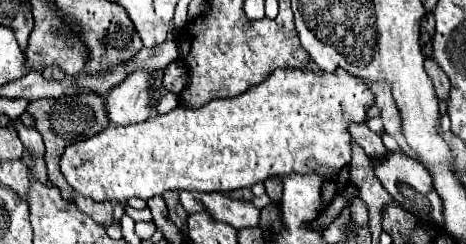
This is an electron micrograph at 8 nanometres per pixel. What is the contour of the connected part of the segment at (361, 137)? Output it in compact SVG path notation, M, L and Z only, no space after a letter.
M351 122L349 124L349 134L351 138L367 152L367 156L375 158L375 156L381 156L385 154L385 146L381 142L381 138L367 128L367 124L357 124L357 122Z

